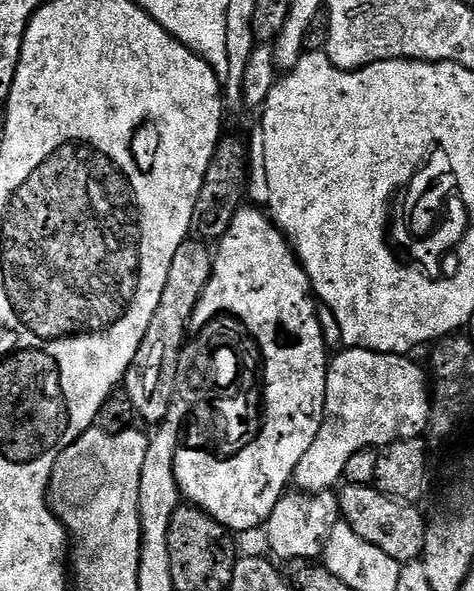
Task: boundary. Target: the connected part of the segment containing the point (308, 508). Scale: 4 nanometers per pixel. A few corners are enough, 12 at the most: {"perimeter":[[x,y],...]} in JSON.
{"perimeter":[[286,493],[267,523],[286,563],[320,559],[336,493]]}

